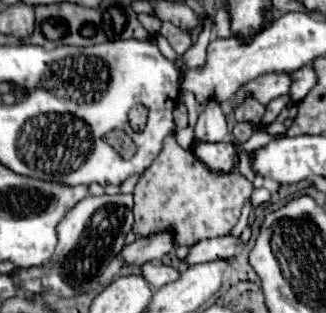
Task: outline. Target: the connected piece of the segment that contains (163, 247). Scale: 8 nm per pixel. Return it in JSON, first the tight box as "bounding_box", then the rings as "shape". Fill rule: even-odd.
{"bounding_box":[120,233,174,265],"shape":[[[154,233],[150,237],[140,237],[132,245],[126,245],[120,251],[120,259],[124,265],[144,265],[144,263],[160,263],[162,257],[174,247],[172,233]]]}

